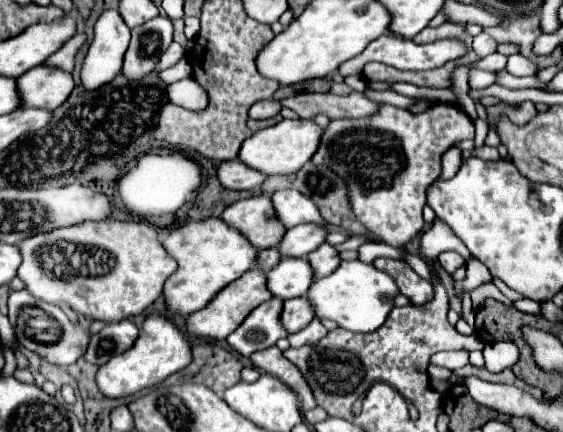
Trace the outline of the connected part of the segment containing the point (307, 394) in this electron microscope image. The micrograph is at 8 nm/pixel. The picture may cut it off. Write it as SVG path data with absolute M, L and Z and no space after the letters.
M271 346L263 352L251 354L251 362L257 370L267 372L267 374L279 378L283 384L287 384L301 400L303 410L315 408L315 398L311 396L311 390L307 388L307 382L303 380L301 372L283 356L283 352L277 346Z

